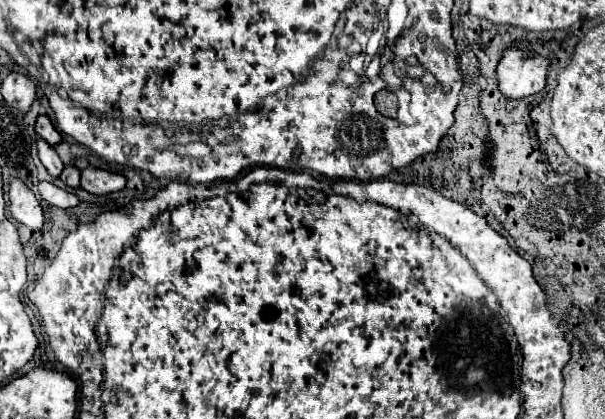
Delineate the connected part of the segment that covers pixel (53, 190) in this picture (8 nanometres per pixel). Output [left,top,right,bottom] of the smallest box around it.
[38,181,78,209]

